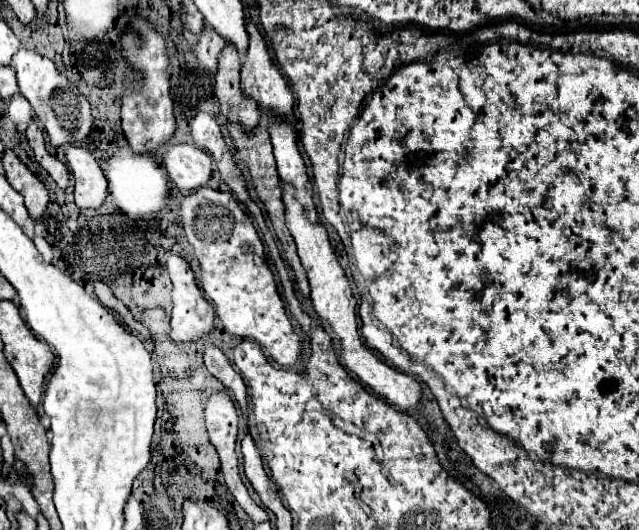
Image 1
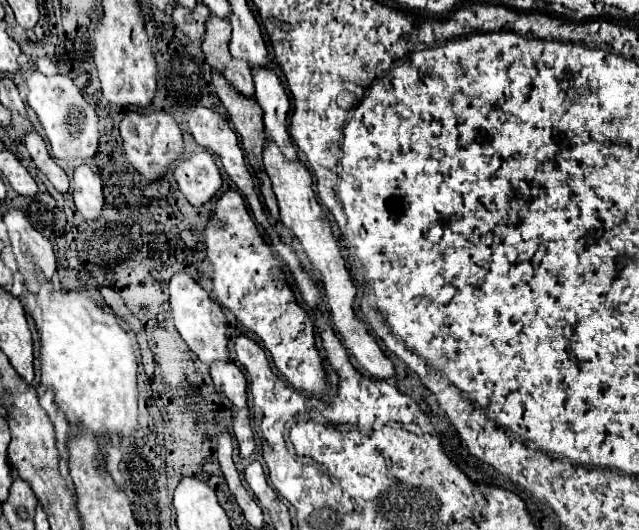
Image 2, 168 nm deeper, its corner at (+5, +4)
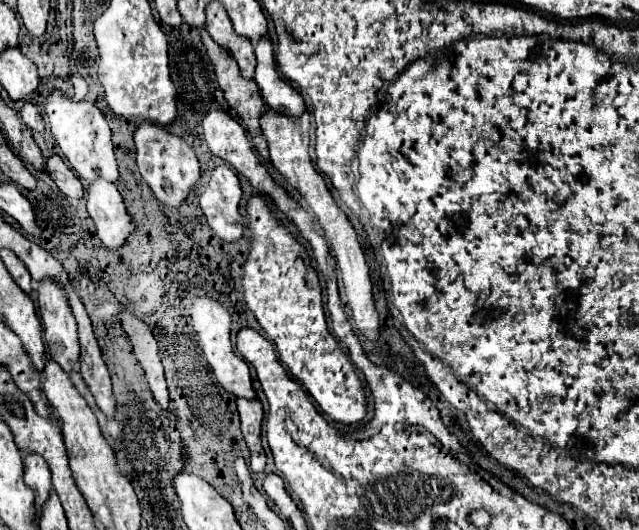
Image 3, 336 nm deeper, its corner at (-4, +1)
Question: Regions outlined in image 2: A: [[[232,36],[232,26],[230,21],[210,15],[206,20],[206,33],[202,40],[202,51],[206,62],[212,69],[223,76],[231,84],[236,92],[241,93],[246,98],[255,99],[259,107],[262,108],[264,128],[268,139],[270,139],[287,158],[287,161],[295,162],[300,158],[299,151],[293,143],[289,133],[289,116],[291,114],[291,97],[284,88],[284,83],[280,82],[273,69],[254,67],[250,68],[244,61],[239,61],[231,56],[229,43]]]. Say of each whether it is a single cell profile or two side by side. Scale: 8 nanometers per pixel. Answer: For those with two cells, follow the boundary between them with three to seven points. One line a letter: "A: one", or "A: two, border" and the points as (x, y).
A: two, border (252, 69), (253, 84), (254, 98)

